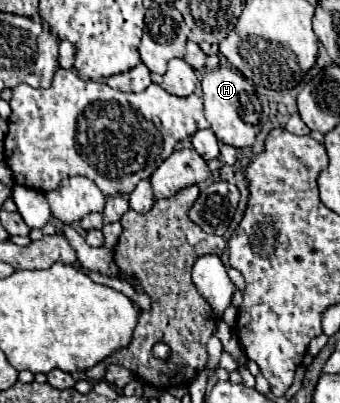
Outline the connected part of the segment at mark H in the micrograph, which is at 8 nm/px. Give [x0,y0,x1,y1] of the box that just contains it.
[202,66,264,148]

